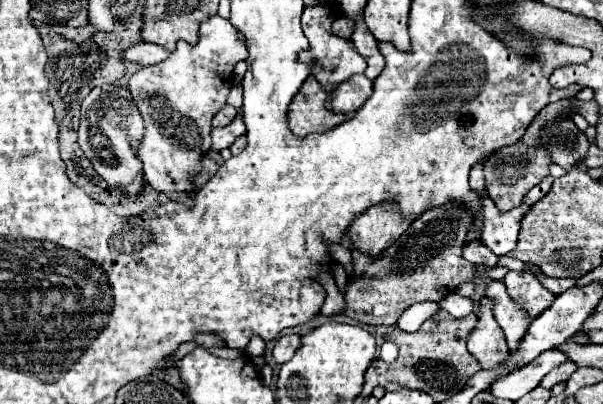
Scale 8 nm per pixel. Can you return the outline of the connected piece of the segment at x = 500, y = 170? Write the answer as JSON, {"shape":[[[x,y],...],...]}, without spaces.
{"shape":[[[568,99],[558,101],[558,103],[552,103],[548,107],[544,107],[536,119],[530,123],[528,131],[524,133],[524,137],[514,143],[514,145],[508,145],[508,147],[502,147],[498,151],[494,152],[488,161],[484,163],[484,177],[486,177],[486,191],[488,191],[488,197],[496,203],[496,207],[500,211],[510,211],[512,207],[520,205],[522,197],[526,195],[526,191],[530,187],[534,187],[536,183],[540,183],[546,175],[548,175],[548,165],[552,159],[548,159],[548,153],[544,149],[538,149],[538,137],[540,137],[540,129],[544,127],[544,123],[548,121],[554,121],[558,115],[568,115],[564,109],[572,109],[572,103]]]}

